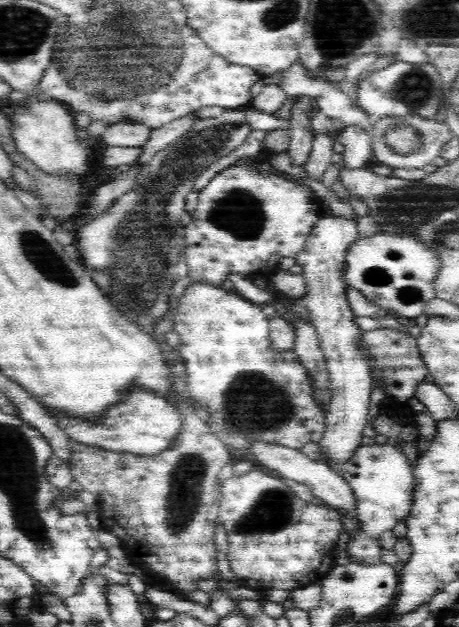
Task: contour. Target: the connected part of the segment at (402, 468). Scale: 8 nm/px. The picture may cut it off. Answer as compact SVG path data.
M379 440L375 445L358 446L356 454L340 465L340 474L352 487L356 497L356 517L359 520L358 535L356 539L347 539L342 545L351 555L351 562L360 564L382 563L382 547L378 540L382 532L391 530L398 522L405 522L406 516L412 510L413 484L412 465L404 452Z

